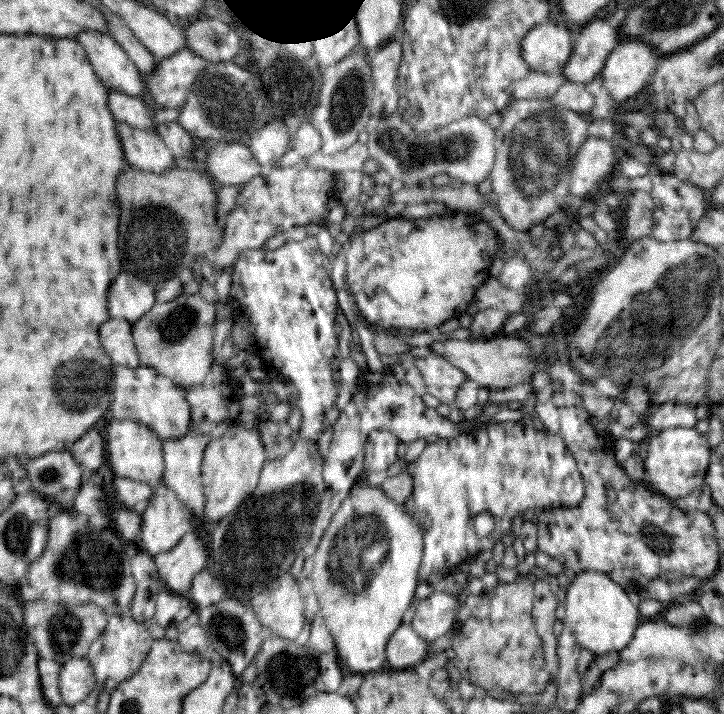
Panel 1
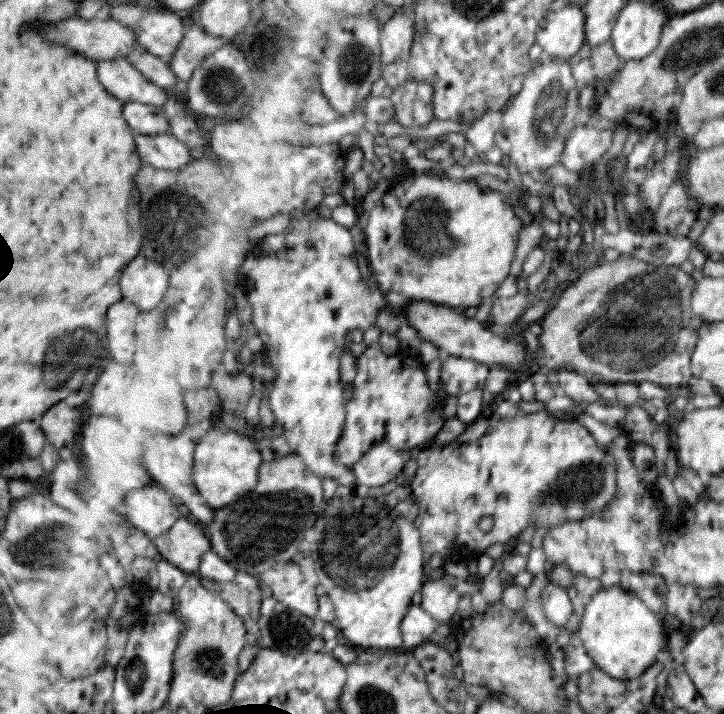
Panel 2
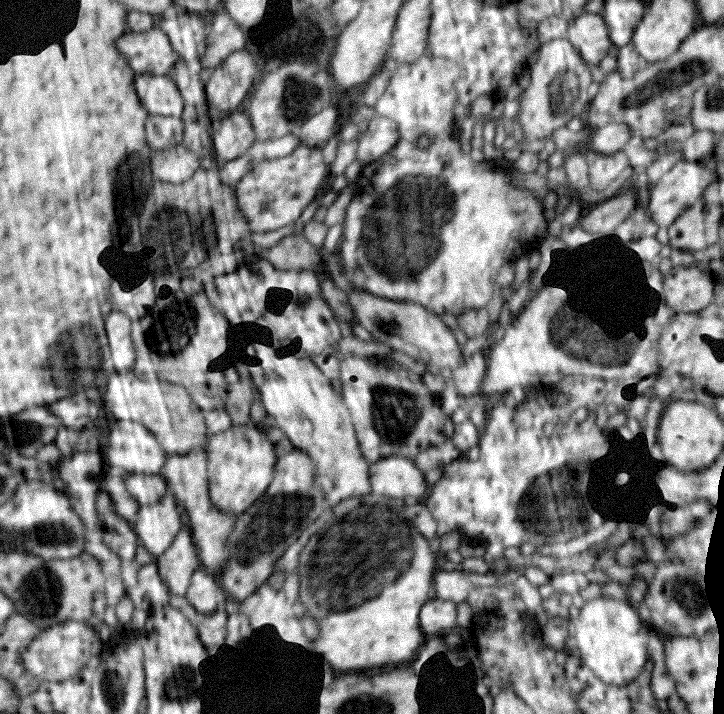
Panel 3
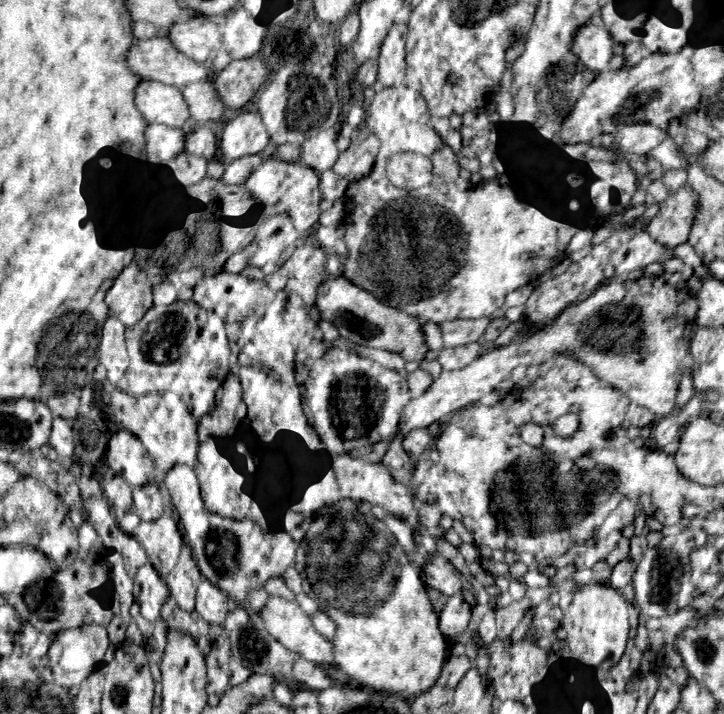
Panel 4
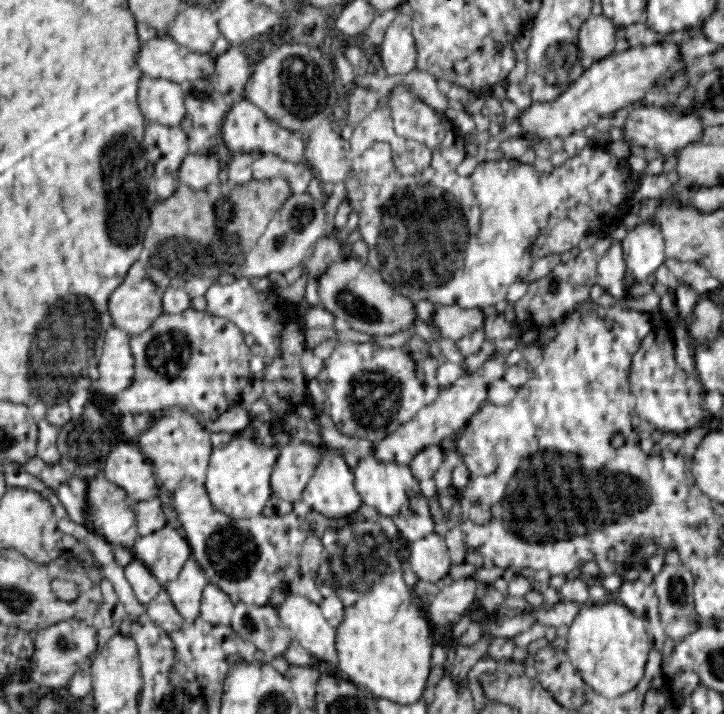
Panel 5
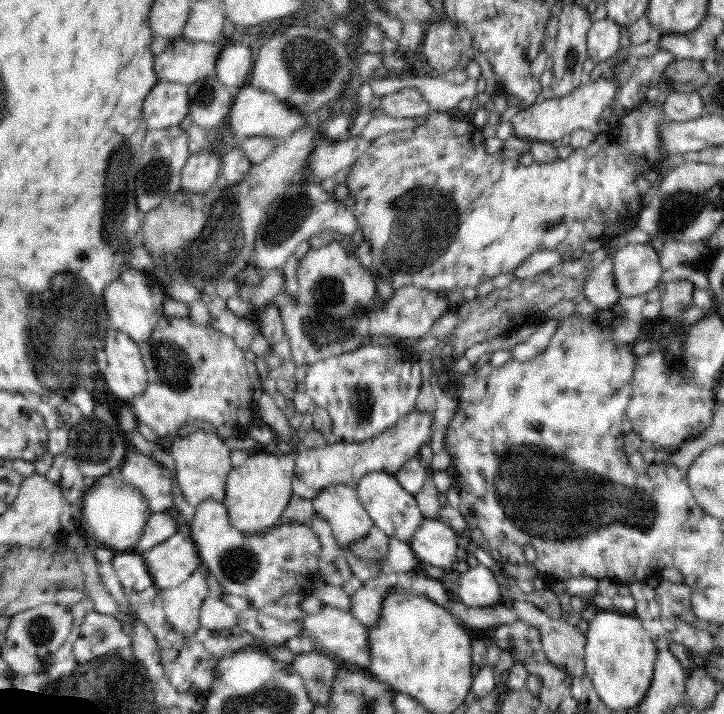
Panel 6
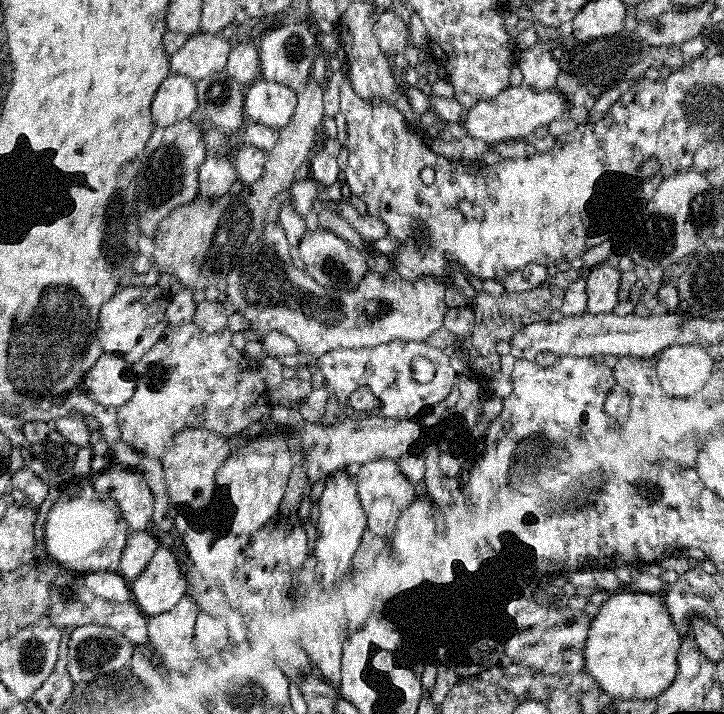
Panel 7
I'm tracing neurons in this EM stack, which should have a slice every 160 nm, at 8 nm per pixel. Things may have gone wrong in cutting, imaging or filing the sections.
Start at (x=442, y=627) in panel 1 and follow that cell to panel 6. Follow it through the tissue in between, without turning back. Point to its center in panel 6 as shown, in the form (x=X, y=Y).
(x=435, y=546)

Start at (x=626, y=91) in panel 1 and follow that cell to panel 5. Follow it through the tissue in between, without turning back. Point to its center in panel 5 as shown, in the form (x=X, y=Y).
(x=684, y=0)

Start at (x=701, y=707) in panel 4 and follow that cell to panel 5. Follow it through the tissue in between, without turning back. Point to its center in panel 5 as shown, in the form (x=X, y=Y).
(x=708, y=705)

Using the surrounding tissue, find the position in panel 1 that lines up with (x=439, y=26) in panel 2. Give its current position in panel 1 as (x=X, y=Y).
(x=427, y=37)

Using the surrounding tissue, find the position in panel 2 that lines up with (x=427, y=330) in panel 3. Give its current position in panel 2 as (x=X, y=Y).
(x=445, y=320)

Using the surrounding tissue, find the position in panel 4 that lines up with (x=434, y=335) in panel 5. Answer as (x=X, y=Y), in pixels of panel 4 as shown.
(x=418, y=342)

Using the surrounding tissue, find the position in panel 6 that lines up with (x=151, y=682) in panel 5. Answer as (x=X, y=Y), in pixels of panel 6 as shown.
(x=138, y=673)

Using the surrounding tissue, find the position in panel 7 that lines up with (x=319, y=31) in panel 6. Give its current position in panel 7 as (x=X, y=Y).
(x=303, y=25)

